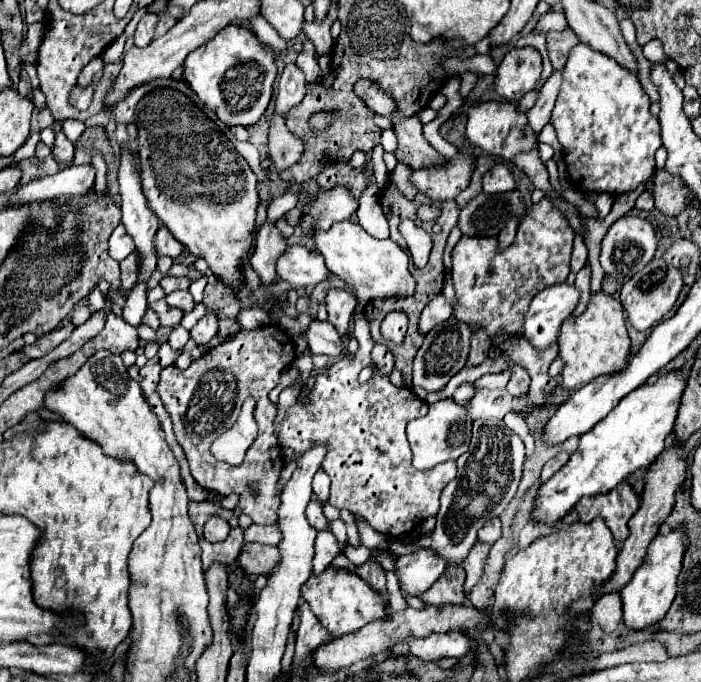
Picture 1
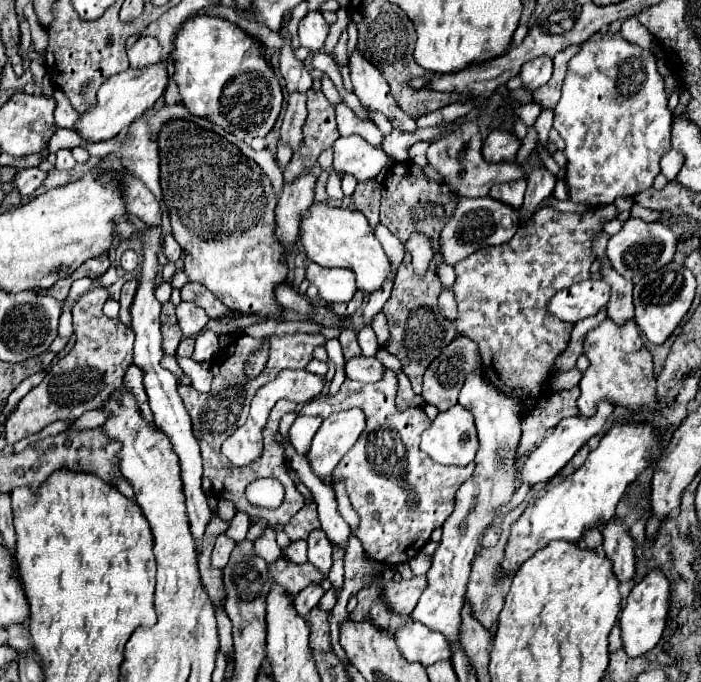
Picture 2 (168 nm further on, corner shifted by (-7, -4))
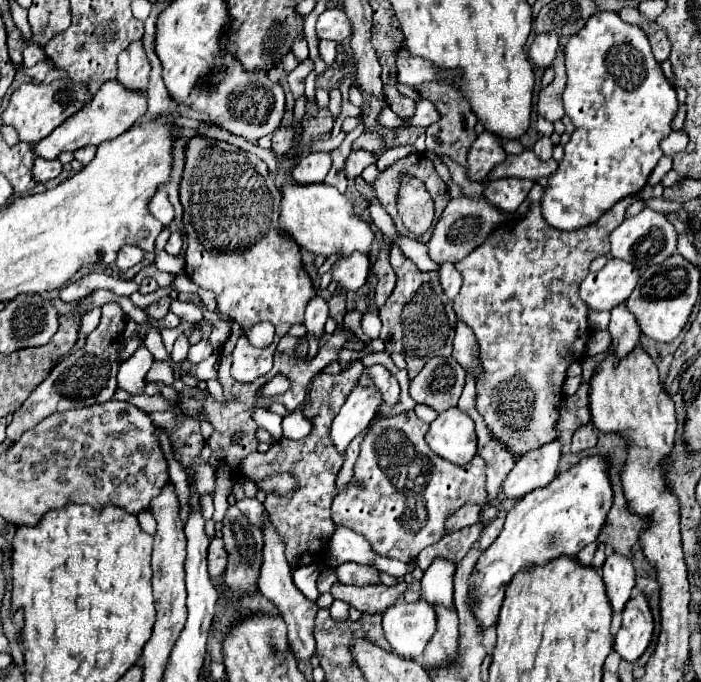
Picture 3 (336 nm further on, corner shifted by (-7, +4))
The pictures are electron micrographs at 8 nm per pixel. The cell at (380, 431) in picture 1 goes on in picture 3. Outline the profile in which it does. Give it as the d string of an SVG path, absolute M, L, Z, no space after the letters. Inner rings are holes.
M415 411L377 419L361 445L361 455L355 465L357 485L343 489L333 499L333 507L331 507L335 525L349 527L361 533L365 539L369 539L375 553L403 561L403 563L413 563L419 551L423 551L431 543L437 543L447 533L445 531L447 517L451 517L465 501L475 501L479 505L485 505L485 499L487 499L483 459L477 455L471 463L463 467L449 463L429 449L425 441L427 431L429 431L429 425L419 421Z

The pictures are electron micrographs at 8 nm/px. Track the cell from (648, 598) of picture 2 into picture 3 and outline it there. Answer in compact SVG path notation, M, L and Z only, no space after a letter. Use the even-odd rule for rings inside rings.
M645 595L631 599L623 611L621 629L615 635L613 649L621 655L623 661L635 663L647 649L653 635L653 617L647 605Z

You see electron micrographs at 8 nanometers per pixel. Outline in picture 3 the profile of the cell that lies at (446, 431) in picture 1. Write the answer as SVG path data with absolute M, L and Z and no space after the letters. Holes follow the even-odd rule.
M457 407L447 409L431 423L427 443L439 457L457 465L467 465L477 455L475 423Z

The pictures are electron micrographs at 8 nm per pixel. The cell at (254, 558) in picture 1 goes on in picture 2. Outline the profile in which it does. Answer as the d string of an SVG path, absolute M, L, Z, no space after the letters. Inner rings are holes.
M279 557L275 563L269 563L269 575L273 583L287 589L287 593L291 595L297 595L309 583L321 583L323 579L323 575L311 563L299 565L299 563L287 561L285 557Z

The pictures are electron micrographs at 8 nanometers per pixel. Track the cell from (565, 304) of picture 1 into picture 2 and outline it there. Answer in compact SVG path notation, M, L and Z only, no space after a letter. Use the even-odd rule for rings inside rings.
M601 279L581 281L569 289L561 289L547 303L547 313L559 321L575 323L595 315L609 301L609 285Z

